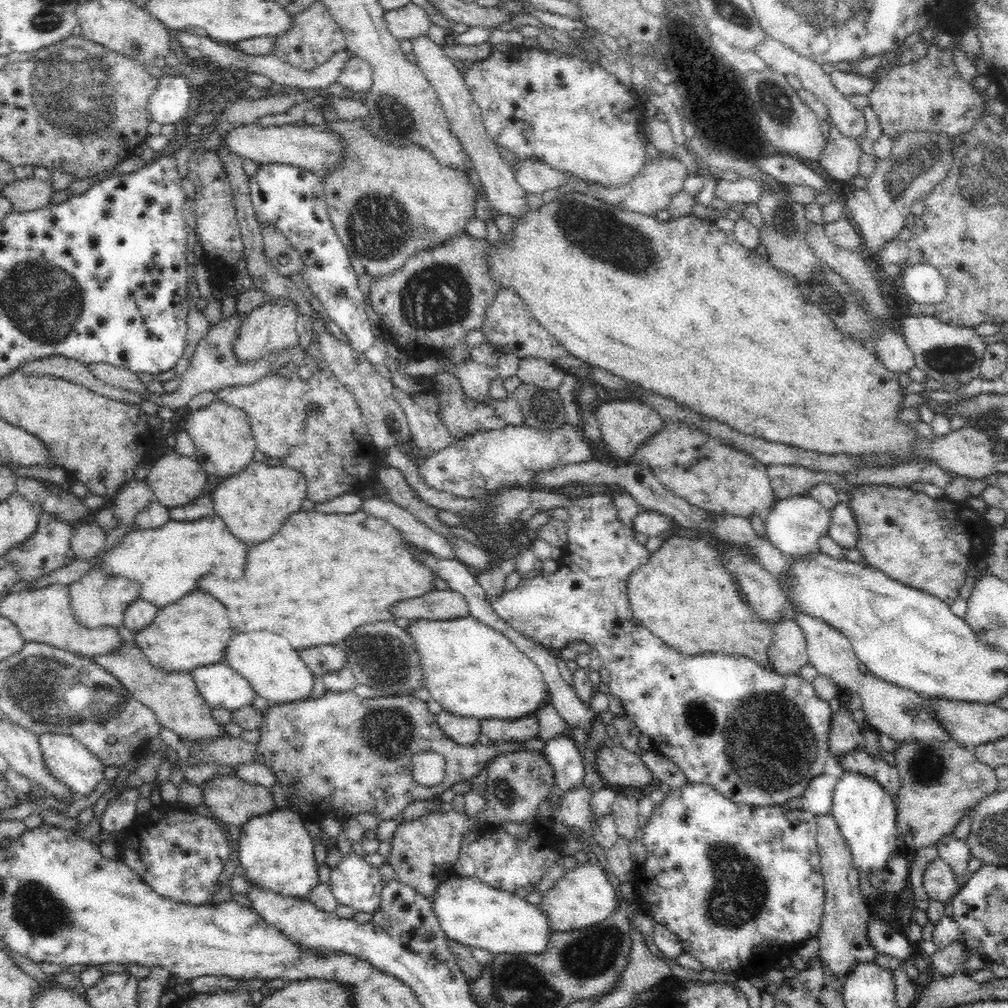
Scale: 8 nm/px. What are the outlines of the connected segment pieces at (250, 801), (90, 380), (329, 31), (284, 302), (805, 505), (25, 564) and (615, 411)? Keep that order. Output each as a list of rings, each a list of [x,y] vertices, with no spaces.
[[[216,775],[204,782],[202,799],[204,806],[207,806],[216,818],[220,818],[225,824],[237,827],[246,824],[253,816],[267,815],[279,808],[270,788],[233,775]]]
[[[50,355],[47,359],[38,359],[35,362],[24,363],[19,368],[22,374],[28,376],[53,376],[63,378],[76,384],[81,384],[84,388],[101,394],[112,400],[127,402],[132,406],[140,405],[142,393],[127,391],[115,386],[110,386],[96,378],[86,364],[74,359],[67,359],[65,355]]]
[[[320,1],[312,3],[306,10],[295,14],[291,30],[274,40],[275,48],[271,53],[273,56],[280,58],[286,64],[306,71],[324,64],[341,49],[347,49],[344,31]]]
[[[277,298],[275,301],[262,303],[250,313],[243,315],[243,321],[239,326],[240,332],[232,341],[232,350],[240,362],[246,360],[258,360],[266,356],[268,352],[284,352],[290,346],[296,346],[298,334],[296,333],[297,318],[300,316],[295,301],[288,298]]]
[[[808,494],[778,499],[774,508],[768,511],[766,539],[790,559],[808,560],[820,552],[818,538],[822,534],[829,534],[831,518],[831,510]]]
[[[41,512],[38,520],[38,528],[28,540],[24,543],[12,548],[6,555],[9,564],[16,565],[20,571],[21,582],[30,584],[33,580],[38,580],[45,577],[45,574],[50,574],[62,566],[68,566],[76,557],[71,548],[71,540],[74,533],[73,530],[64,530],[62,521],[54,515],[46,512]]]
[[[600,401],[600,404],[596,405],[595,415],[607,451],[618,458],[627,460],[633,456],[646,439],[650,439],[663,427],[663,418],[659,412],[654,407],[640,401]]]

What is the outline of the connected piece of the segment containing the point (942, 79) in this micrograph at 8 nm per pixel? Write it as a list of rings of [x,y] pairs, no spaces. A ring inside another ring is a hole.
[[[931,44],[928,53],[917,62],[895,67],[870,90],[868,103],[876,113],[882,133],[894,140],[900,132],[929,130],[934,134],[958,136],[970,132],[988,106],[971,84],[958,75],[952,52],[942,52]]]

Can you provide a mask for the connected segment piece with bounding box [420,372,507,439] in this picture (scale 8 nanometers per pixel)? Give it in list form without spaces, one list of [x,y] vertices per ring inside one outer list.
[[[440,372],[440,374],[432,374],[430,377],[422,376],[420,378],[422,383],[422,391],[428,394],[435,394],[437,397],[438,416],[440,420],[446,425],[448,432],[460,439],[466,435],[475,435],[479,432],[495,431],[504,428],[507,424],[502,420],[492,408],[491,405],[478,403],[474,399],[466,396],[461,382],[449,372]]]

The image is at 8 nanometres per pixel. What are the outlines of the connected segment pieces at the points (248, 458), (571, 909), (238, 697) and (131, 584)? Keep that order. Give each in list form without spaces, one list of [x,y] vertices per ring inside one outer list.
[[[212,401],[203,409],[190,411],[183,429],[192,437],[197,460],[208,474],[223,478],[238,474],[252,462],[257,450],[248,415],[224,401]]]
[[[592,857],[586,864],[577,863],[576,866],[554,885],[543,893],[539,907],[547,912],[554,932],[570,932],[572,930],[588,928],[606,920],[615,910],[617,904],[616,891],[604,871],[600,857]]]
[[[225,663],[198,667],[189,673],[200,696],[213,708],[235,711],[252,705],[257,696],[251,684]]]
[[[103,568],[90,569],[84,574],[81,580],[75,581],[68,585],[70,589],[71,599],[71,613],[75,616],[75,619],[83,624],[86,628],[98,628],[108,626],[118,626],[123,624],[124,612],[131,602],[136,599],[140,599],[140,582],[128,580],[128,578],[122,578],[120,576],[111,576],[111,573],[106,572]]]

